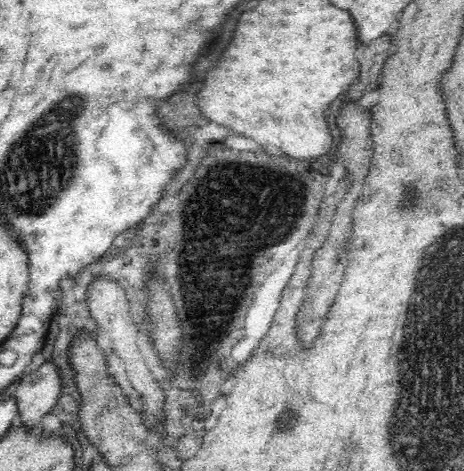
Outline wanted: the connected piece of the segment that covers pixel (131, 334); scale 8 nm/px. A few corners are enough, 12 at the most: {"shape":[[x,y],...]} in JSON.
{"shape":[[109,280],[89,287],[91,317],[124,361],[148,412],[164,394],[137,346],[125,291]]}

